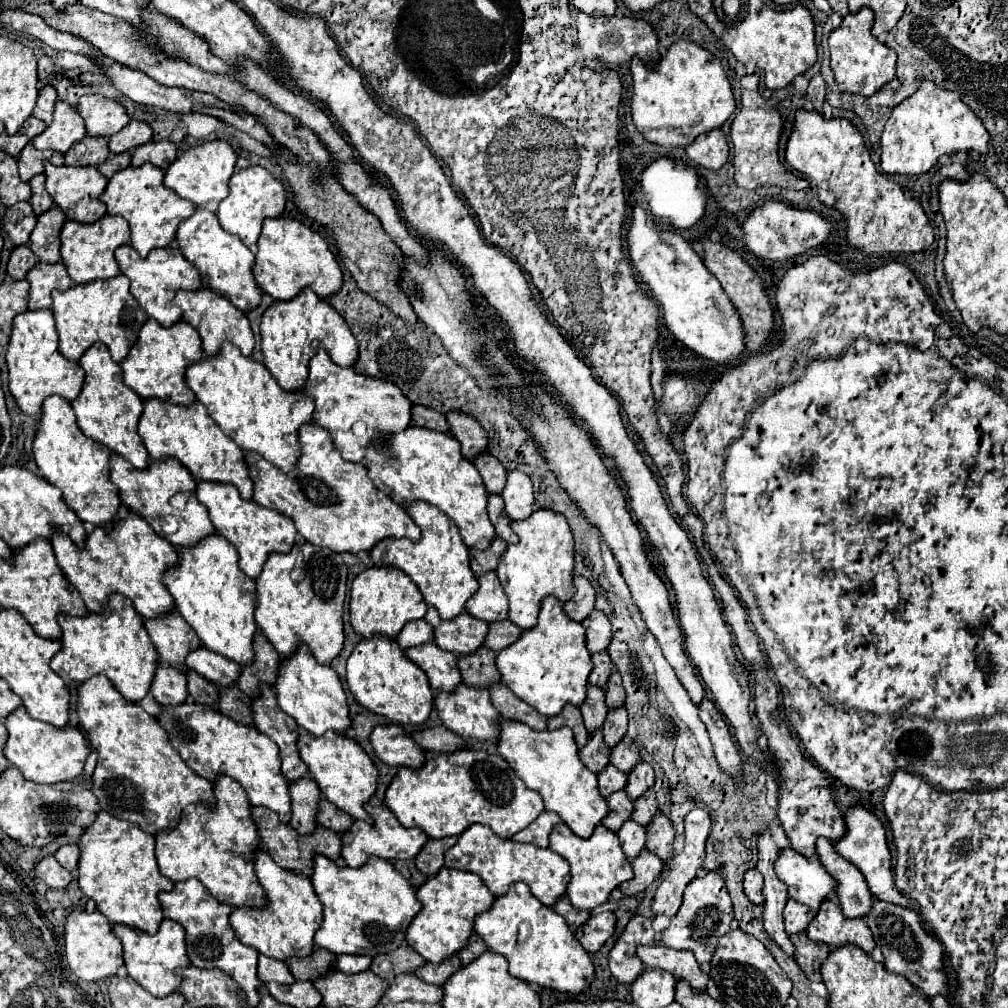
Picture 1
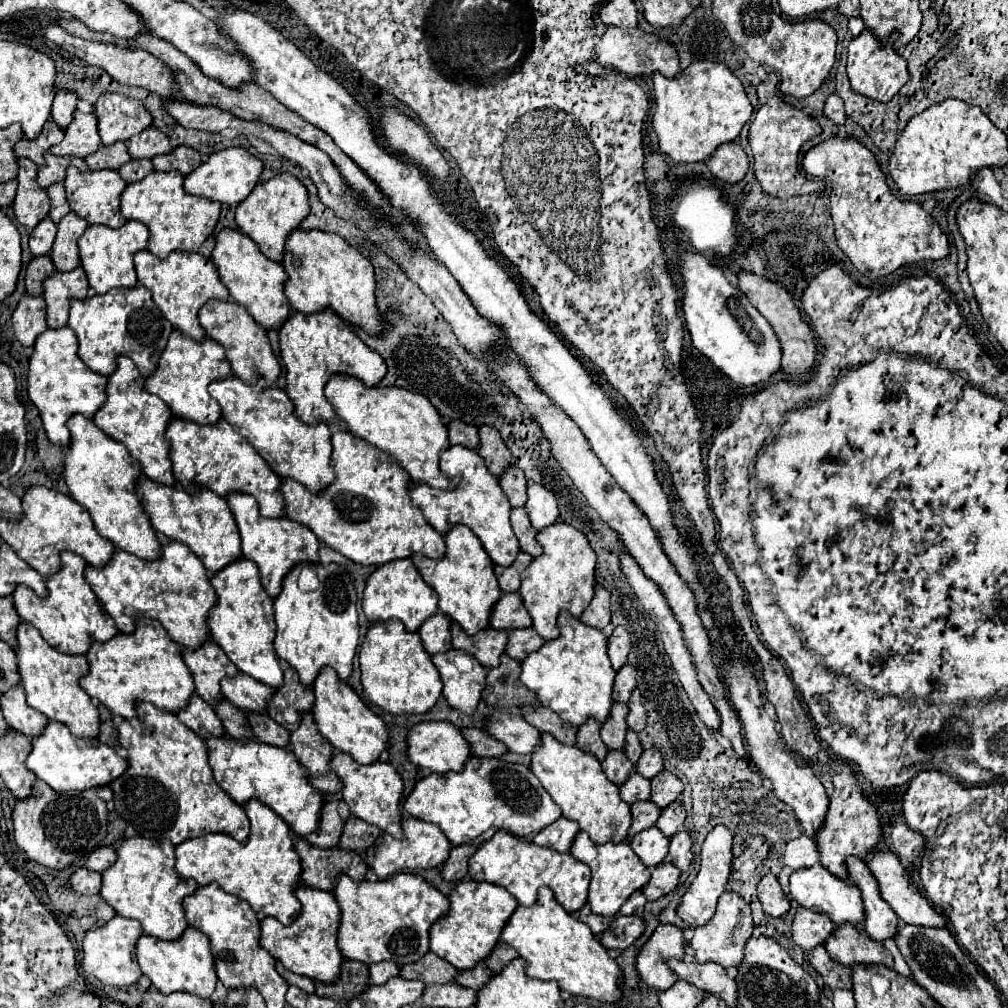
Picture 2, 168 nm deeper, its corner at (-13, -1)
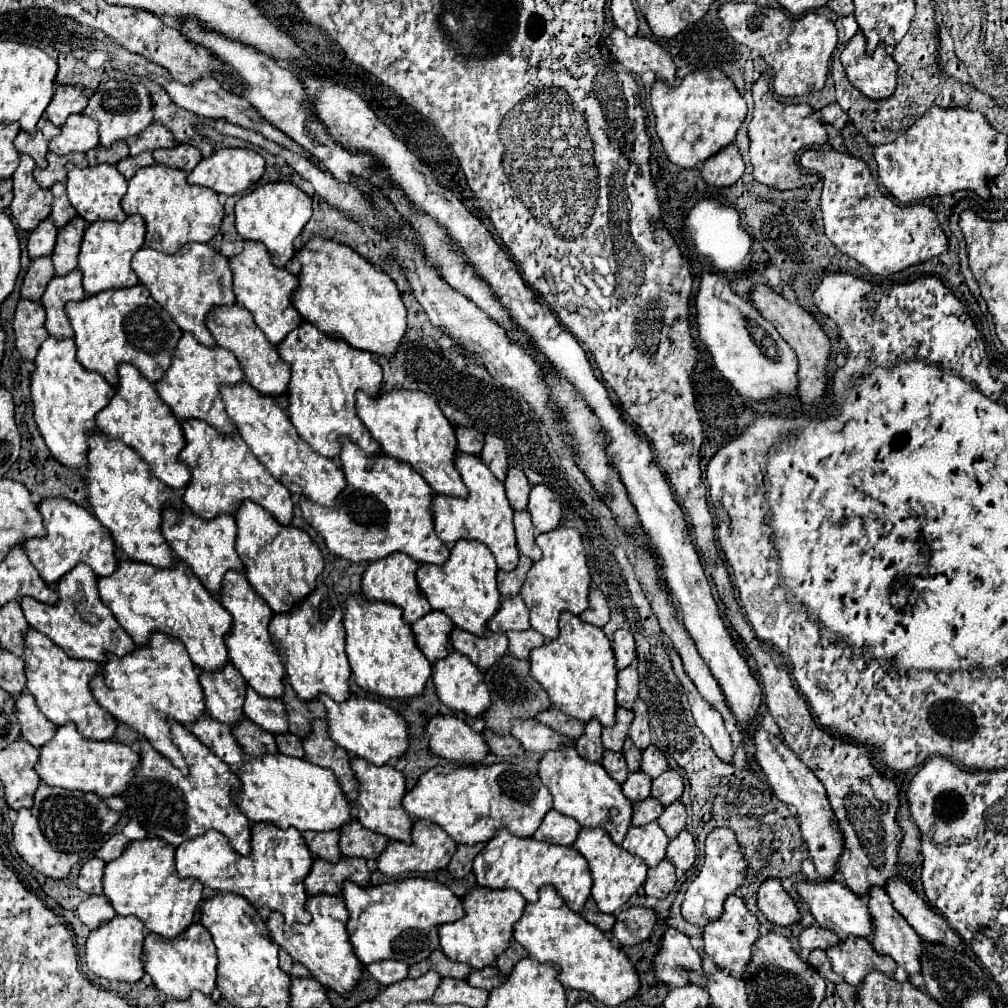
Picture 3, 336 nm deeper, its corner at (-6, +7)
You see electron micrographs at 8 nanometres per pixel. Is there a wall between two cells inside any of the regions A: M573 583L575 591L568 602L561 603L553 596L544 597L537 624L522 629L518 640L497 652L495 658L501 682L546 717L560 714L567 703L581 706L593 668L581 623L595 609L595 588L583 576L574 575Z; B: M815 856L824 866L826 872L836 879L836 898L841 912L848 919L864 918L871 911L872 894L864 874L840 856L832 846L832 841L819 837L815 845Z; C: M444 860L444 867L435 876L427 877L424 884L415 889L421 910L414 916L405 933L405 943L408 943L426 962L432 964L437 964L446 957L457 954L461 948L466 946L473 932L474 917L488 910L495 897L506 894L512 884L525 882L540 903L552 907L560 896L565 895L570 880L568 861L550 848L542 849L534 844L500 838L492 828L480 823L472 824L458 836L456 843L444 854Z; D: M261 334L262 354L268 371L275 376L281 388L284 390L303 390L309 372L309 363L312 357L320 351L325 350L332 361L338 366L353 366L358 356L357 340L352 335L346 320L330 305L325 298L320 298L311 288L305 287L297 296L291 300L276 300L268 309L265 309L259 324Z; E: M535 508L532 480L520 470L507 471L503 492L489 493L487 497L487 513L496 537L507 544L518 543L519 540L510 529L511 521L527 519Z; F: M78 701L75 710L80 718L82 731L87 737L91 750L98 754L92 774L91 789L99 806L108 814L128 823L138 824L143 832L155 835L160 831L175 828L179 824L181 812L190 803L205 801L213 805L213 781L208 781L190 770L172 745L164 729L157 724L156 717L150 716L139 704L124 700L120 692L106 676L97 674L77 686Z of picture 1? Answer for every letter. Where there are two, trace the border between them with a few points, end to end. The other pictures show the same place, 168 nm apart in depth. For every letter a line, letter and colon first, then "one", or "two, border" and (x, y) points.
A: two, border (563, 603), (561, 606), (563, 611), (571, 619), (580, 623)
B: one
C: two, border (445, 866), (472, 871), (495, 896)
D: one
E: two, border (501, 494), (505, 514), (511, 520)
F: one

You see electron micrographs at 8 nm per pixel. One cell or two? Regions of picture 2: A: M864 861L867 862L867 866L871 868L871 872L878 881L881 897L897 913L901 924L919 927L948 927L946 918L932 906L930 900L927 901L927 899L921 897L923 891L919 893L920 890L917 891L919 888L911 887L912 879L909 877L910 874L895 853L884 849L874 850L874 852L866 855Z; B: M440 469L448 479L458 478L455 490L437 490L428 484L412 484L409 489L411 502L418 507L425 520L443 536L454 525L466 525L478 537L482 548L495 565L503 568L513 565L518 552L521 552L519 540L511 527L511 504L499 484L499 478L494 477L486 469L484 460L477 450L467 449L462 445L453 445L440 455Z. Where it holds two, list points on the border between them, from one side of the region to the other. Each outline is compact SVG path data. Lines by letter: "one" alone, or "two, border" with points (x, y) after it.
A: one
B: one

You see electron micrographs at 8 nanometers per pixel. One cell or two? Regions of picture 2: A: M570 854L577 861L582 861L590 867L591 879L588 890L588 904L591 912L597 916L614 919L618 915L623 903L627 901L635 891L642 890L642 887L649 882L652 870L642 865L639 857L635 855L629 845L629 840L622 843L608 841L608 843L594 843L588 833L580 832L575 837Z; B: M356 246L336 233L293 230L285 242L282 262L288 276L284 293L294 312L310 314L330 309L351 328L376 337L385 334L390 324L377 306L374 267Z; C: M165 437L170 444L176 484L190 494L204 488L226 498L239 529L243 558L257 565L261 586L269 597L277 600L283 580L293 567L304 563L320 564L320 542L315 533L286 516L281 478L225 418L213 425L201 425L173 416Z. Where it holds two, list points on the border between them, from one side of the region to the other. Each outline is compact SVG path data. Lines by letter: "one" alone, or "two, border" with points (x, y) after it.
A: one
B: one
C: two, border (225, 497), (231, 492), (250, 494), (256, 500), (259, 510), (265, 516), (285, 516)

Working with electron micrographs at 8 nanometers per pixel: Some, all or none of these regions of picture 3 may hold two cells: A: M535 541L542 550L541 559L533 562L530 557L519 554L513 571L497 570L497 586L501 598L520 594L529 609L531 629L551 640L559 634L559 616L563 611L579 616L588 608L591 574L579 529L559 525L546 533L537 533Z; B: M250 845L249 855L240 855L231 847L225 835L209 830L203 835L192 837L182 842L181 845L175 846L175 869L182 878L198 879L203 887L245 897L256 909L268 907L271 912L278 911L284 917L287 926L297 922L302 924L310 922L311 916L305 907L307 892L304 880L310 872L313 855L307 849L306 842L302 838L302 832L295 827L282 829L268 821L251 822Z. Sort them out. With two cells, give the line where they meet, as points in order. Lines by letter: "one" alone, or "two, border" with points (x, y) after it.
A: two, border (533, 562), (522, 578), (519, 593)
B: one

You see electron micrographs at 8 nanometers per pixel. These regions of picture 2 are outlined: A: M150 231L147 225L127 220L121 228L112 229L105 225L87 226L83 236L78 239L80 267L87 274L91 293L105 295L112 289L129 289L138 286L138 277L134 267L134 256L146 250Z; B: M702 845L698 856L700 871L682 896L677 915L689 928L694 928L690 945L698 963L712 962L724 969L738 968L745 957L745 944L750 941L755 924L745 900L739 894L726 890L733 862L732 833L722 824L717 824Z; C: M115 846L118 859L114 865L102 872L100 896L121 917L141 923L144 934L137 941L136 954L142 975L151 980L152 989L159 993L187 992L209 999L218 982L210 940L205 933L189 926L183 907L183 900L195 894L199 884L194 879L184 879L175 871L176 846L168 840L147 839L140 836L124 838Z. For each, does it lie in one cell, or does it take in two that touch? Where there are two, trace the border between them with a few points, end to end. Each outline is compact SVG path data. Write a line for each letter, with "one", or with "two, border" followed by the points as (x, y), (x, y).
A: one
B: two, border (726, 890), (717, 899), (711, 918), (704, 924), (694, 928)
C: two, border (190, 926), (179, 938), (172, 940), (144, 934)

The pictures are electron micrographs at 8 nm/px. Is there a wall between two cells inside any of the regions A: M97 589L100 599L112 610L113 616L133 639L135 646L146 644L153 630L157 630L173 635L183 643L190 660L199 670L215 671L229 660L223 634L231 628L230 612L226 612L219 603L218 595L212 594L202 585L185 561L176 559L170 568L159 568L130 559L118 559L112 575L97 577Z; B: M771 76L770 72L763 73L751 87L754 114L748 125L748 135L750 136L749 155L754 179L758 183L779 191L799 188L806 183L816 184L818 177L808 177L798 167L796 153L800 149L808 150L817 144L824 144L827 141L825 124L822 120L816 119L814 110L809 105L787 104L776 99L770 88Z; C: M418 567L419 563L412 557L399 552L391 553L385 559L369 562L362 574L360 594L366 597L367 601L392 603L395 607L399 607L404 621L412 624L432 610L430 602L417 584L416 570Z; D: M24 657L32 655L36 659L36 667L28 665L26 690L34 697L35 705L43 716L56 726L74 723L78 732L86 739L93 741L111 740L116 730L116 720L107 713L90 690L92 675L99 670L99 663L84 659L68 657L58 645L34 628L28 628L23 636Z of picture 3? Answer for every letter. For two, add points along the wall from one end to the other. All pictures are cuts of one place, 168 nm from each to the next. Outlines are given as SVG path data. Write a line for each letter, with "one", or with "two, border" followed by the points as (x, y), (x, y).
A: one
B: one
C: one
D: one

